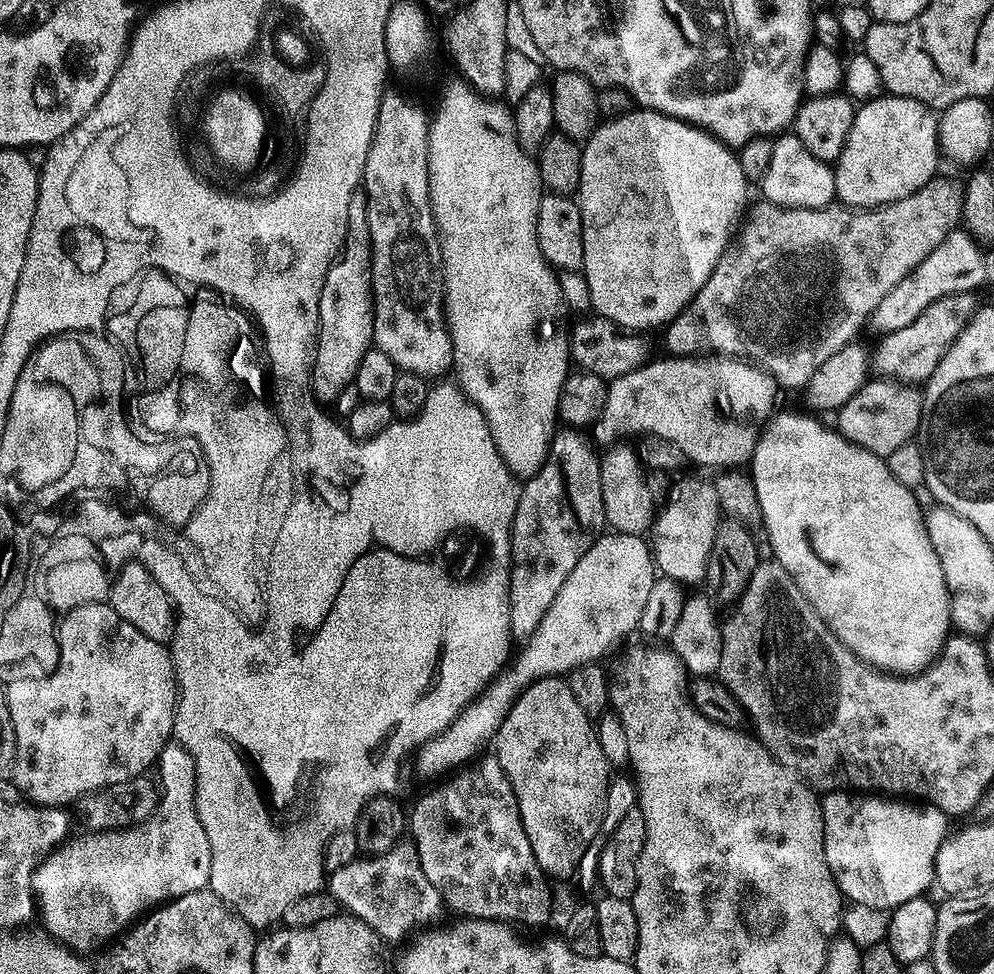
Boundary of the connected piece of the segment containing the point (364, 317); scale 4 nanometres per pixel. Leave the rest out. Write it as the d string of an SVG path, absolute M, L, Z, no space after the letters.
M357 190L350 198L350 210L348 211L344 242L341 244L339 253L326 274L326 282L322 282L322 294L318 298L318 330L316 331L316 343L312 357L312 392L315 394L316 399L321 402L327 402L327 400L328 402L335 402L338 394L342 394L342 390L346 390L346 386L354 383L358 362L362 360L362 354L368 352L369 348L373 347L374 344L372 339L372 331L374 330L374 310L372 309L372 243L370 242L370 222L366 218L367 209L368 200L364 197L363 191Z

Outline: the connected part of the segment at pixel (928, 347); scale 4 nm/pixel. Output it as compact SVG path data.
M959 292L946 298L938 298L938 302L930 302L910 326L902 326L902 330L894 330L883 337L877 352L874 352L874 368L881 377L893 378L905 382L924 382L934 374L938 362L950 350L950 346L972 321L978 311L976 292Z

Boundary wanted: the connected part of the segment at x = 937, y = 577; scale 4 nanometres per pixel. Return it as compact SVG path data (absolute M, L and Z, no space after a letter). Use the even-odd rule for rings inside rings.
M780 412L768 416L761 427L760 436L756 439L754 452L750 461L750 475L754 482L754 490L758 490L758 506L760 520L764 524L764 532L768 535L768 544L772 547L771 555L798 582L798 590L806 594L806 598L818 610L818 614L830 626L832 633L847 645L856 656L893 674L915 674L927 668L944 647L945 640L952 628L952 611L950 610L950 594L946 586L946 578L942 574L942 562L938 554L934 554L934 546L930 546L930 534L926 534L924 512L916 501L917 493L911 488L902 486L894 474L890 474L888 461L883 456L870 454L857 444L851 444L846 437L840 435L835 427L827 428L815 420L815 415L807 416L804 412Z

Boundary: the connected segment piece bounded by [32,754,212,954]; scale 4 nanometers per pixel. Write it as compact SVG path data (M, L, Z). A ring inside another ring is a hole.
M187 754L179 755L161 755L155 765L154 772L160 775L158 799L149 820L135 824L133 828L119 828L116 832L89 831L84 834L88 836L73 835L41 859L32 875L32 894L38 909L38 920L44 923L43 931L57 944L63 944L77 954L89 954L99 944L107 945L113 938L119 937L141 914L209 887L212 855L210 838L206 838L206 830L202 830L196 809L194 758Z

